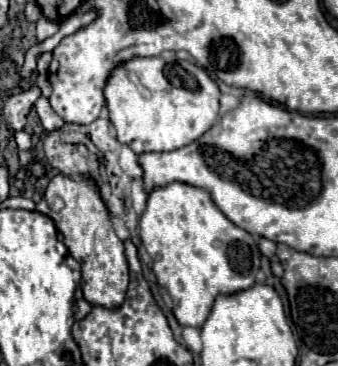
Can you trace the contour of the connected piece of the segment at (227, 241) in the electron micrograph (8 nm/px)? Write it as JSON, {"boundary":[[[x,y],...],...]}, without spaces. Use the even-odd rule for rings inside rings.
{"boundary":[[[169,183],[155,187],[147,195],[145,211],[139,219],[141,243],[153,259],[153,273],[173,299],[173,313],[181,325],[201,327],[217,295],[235,293],[255,283],[259,271],[259,249],[255,239],[233,225],[213,203],[209,191]]]}

